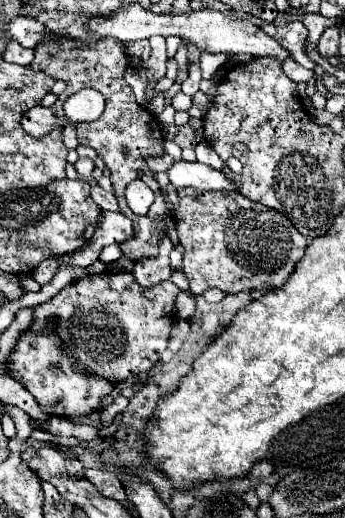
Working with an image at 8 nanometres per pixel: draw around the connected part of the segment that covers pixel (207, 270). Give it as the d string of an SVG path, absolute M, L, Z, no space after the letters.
M180 188L180 206L174 212L178 240L184 246L184 274L190 280L190 292L202 294L206 288L220 288L226 294L242 290L270 290L286 284L296 264L306 252L306 238L282 216L264 204L252 202L240 192L212 192Z

